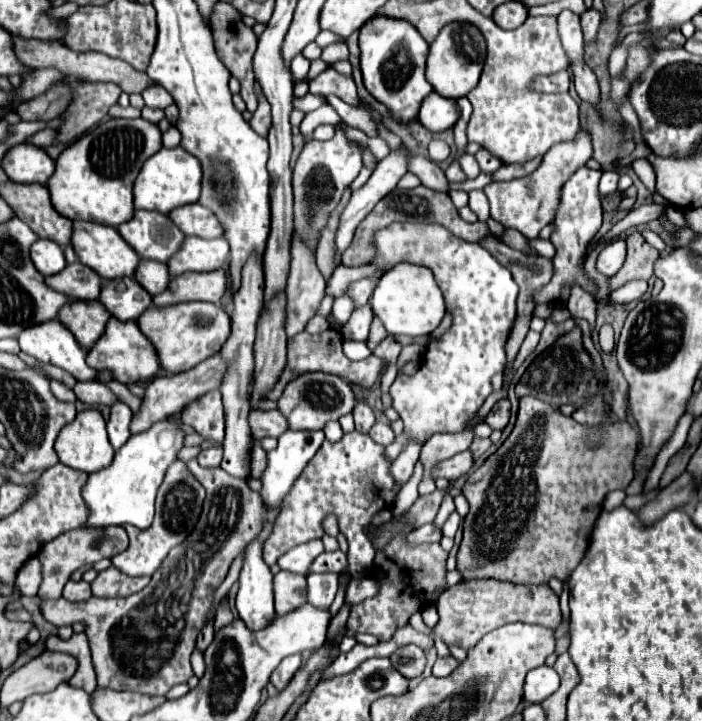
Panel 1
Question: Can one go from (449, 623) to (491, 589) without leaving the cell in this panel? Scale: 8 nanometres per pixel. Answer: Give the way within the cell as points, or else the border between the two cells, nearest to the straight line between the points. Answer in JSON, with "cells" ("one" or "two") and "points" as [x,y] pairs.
{"cells":"one","points":[[471,618]]}

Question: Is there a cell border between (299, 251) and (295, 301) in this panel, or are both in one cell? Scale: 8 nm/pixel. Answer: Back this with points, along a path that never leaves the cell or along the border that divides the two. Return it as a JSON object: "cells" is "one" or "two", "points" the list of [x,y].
{"cells":"one","points":[[294,300]]}

